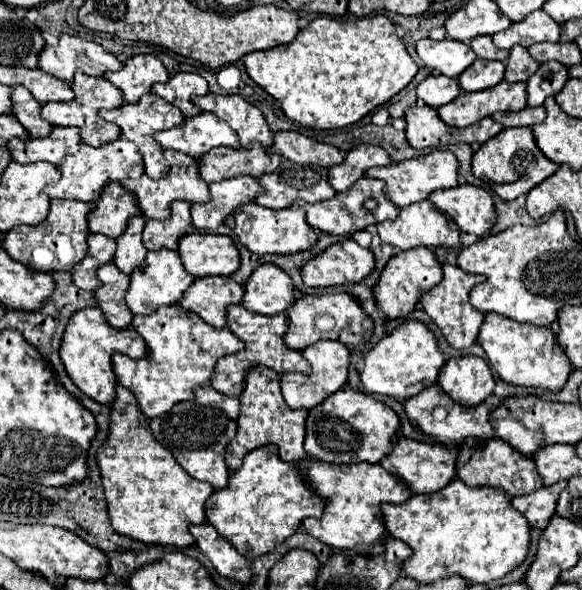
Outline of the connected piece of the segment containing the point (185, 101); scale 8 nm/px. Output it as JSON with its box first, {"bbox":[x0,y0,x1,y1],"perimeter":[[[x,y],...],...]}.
{"bbox":[154,72,210,118],"perimeter":[[[180,72],[176,76],[172,76],[166,84],[156,84],[154,92],[158,96],[162,96],[166,102],[178,106],[182,110],[182,114],[186,118],[200,114],[202,110],[196,108],[194,104],[194,96],[204,96],[210,92],[206,78],[198,76],[198,74],[188,74],[188,72]]]}

